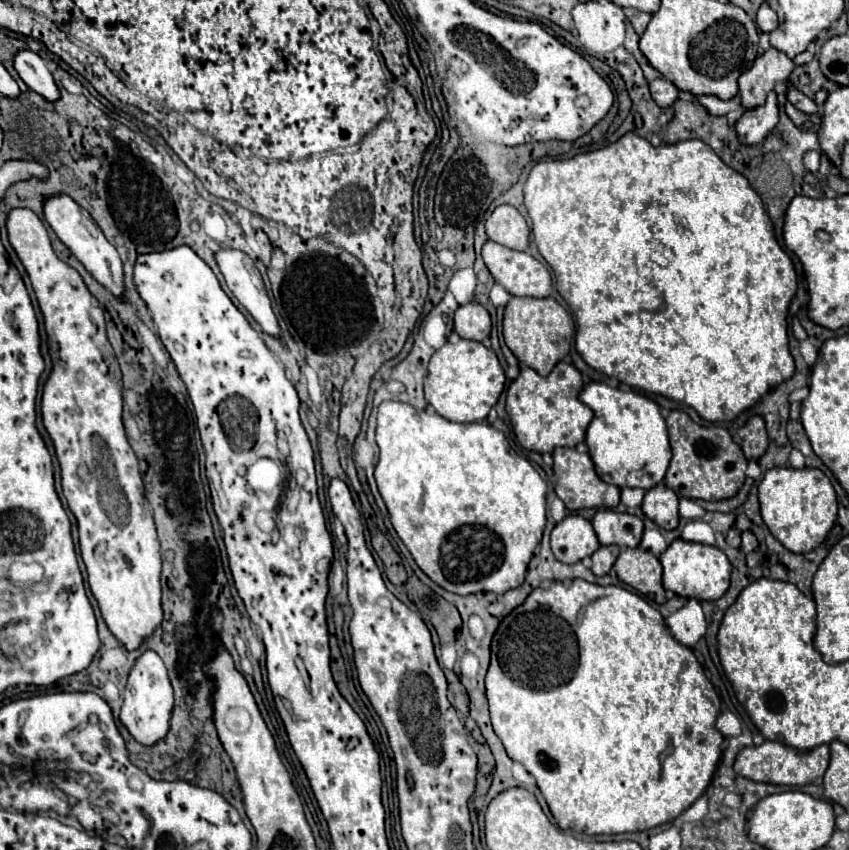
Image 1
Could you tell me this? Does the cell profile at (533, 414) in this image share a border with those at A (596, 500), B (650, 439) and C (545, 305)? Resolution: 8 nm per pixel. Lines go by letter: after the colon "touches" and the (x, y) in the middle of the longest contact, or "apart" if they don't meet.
A: touches (563, 446)
B: touches (587, 407)
C: touches (539, 373)

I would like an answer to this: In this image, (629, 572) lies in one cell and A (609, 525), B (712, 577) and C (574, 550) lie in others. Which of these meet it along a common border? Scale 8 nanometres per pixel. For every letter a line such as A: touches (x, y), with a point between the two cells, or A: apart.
A: touches (629, 547)
B: touches (661, 568)
C: apart

